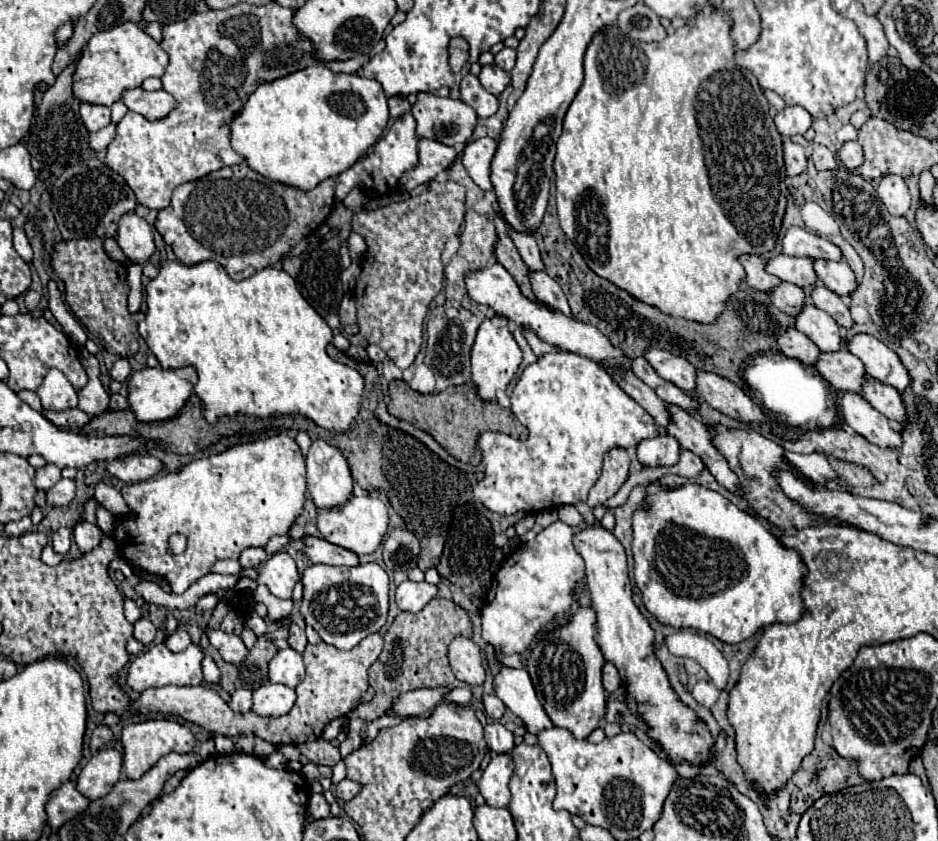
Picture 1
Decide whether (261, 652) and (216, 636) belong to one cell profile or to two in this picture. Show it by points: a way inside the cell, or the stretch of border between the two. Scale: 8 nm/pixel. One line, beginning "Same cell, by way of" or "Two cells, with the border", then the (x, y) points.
Two cells, with the border (207, 631), (210, 645), (215, 647), (219, 651), (219, 656), (222, 656), (223, 660), (228, 663), (244, 661), (249, 650)

